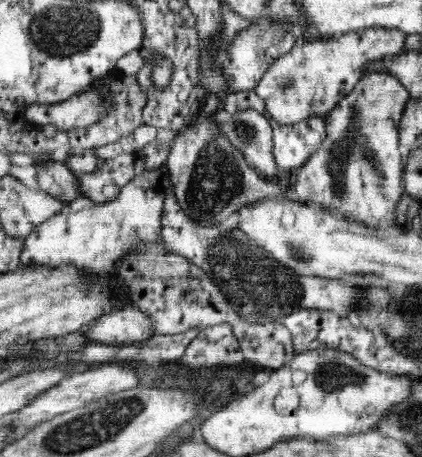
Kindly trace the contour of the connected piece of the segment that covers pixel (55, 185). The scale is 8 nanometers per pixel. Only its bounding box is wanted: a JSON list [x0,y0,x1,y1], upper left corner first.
[36,159,83,204]

